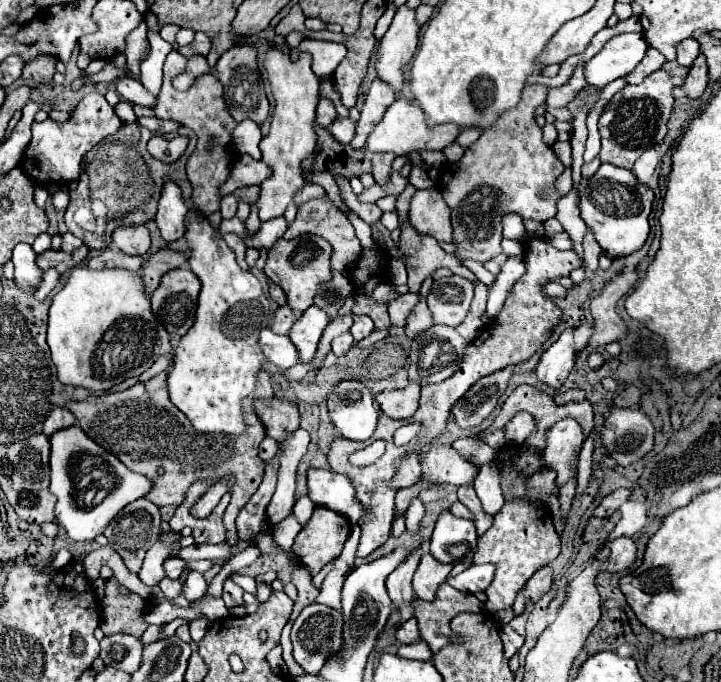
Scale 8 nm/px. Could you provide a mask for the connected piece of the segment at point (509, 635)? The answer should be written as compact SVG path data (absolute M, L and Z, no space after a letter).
M504 624L500 628L500 638L504 642L504 658L506 660L510 660L520 650L520 646L524 644L524 636L520 636L510 624Z

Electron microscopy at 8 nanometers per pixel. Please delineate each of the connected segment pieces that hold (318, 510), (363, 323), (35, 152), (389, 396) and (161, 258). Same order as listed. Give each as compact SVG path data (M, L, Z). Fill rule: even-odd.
M316 506L310 522L294 540L294 552L300 564L318 574L332 558L340 556L346 538L350 536L350 522L324 506Z
M356 316L350 332L352 332L352 336L356 340L362 340L362 338L366 338L372 332L372 328L374 328L374 324L372 324L372 320L368 316Z
M90 92L78 102L74 116L66 124L58 124L50 118L44 122L32 124L32 140L26 148L26 154L24 154L20 168L30 178L36 180L37 185L43 187L50 182L66 184L66 182L78 180L82 156L88 150L92 150L100 140L104 140L108 134L116 132L120 128L120 124L122 124L120 118L114 114L114 108L106 102L106 98L98 92Z
M410 382L404 390L386 390L376 396L380 410L393 419L408 419L418 408L420 386Z
M162 248L156 254L152 254L142 270L142 276L146 282L146 292L154 292L160 284L160 278L166 272L170 272L172 268L182 268L186 262L188 262L186 252L178 252L178 250L170 250L170 248Z

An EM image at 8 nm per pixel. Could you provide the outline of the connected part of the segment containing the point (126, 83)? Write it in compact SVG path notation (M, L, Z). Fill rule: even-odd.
M120 76L114 80L114 86L116 86L116 92L124 100L128 100L130 104L142 104L142 106L154 106L156 104L156 98L134 78Z

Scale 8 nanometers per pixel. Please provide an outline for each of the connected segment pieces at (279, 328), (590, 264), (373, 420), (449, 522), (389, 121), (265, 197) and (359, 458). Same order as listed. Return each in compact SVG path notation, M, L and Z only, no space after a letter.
M280 306L276 316L274 316L274 324L272 324L272 330L276 334L288 334L290 328L294 326L296 318L294 318L294 312L290 306Z
M586 230L582 246L584 246L584 266L588 270L598 270L598 258L602 254L602 248L594 242L594 234L590 234L590 230Z
M340 382L328 396L330 422L348 440L372 438L378 424L374 394L362 382Z
M450 512L440 514L432 540L430 552L442 564L472 562L476 546L476 528L472 520L454 518Z
M398 98L384 114L384 118L380 120L380 124L372 130L372 134L366 140L364 150L372 152L372 154L380 154L380 152L392 152L396 156L408 156L412 152L426 152L426 150L444 150L448 144L454 142L454 138L458 136L460 128L454 124L440 124L434 128L428 128L424 122L424 114L418 106L410 104L408 100Z
M270 50L266 54L264 66L268 72L268 80L272 86L272 94L276 100L270 132L266 138L260 142L262 150L262 162L266 162L272 168L272 176L268 176L260 184L260 220L272 220L284 214L284 210L294 202L294 196L298 190L304 186L304 176L302 176L302 160L310 158L316 154L316 132L314 132L314 122L316 122L316 106L318 106L318 92L320 92L320 80L314 76L312 68L312 56L304 52L296 62L290 60L288 54L280 50Z
M376 440L370 446L352 452L350 458L354 458L356 466L370 466L370 464L374 464L384 454L384 450L386 450L386 442L384 440Z

